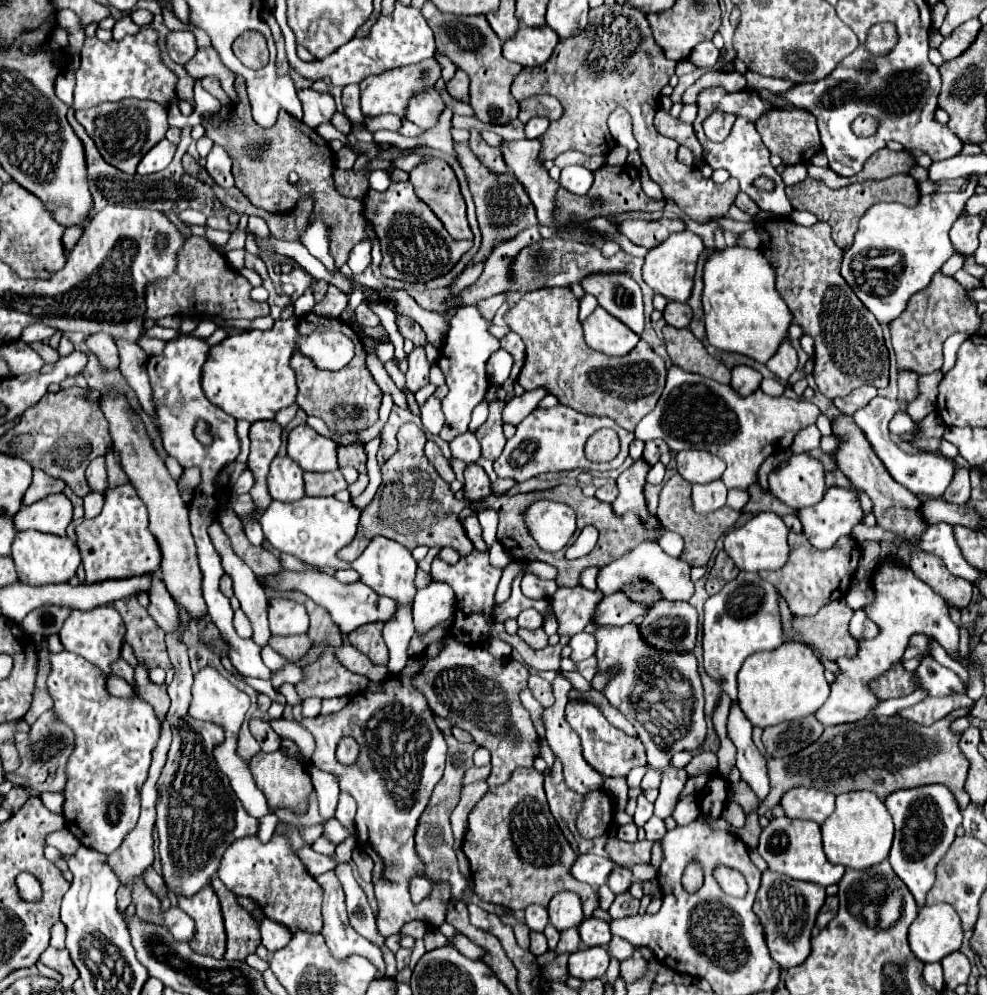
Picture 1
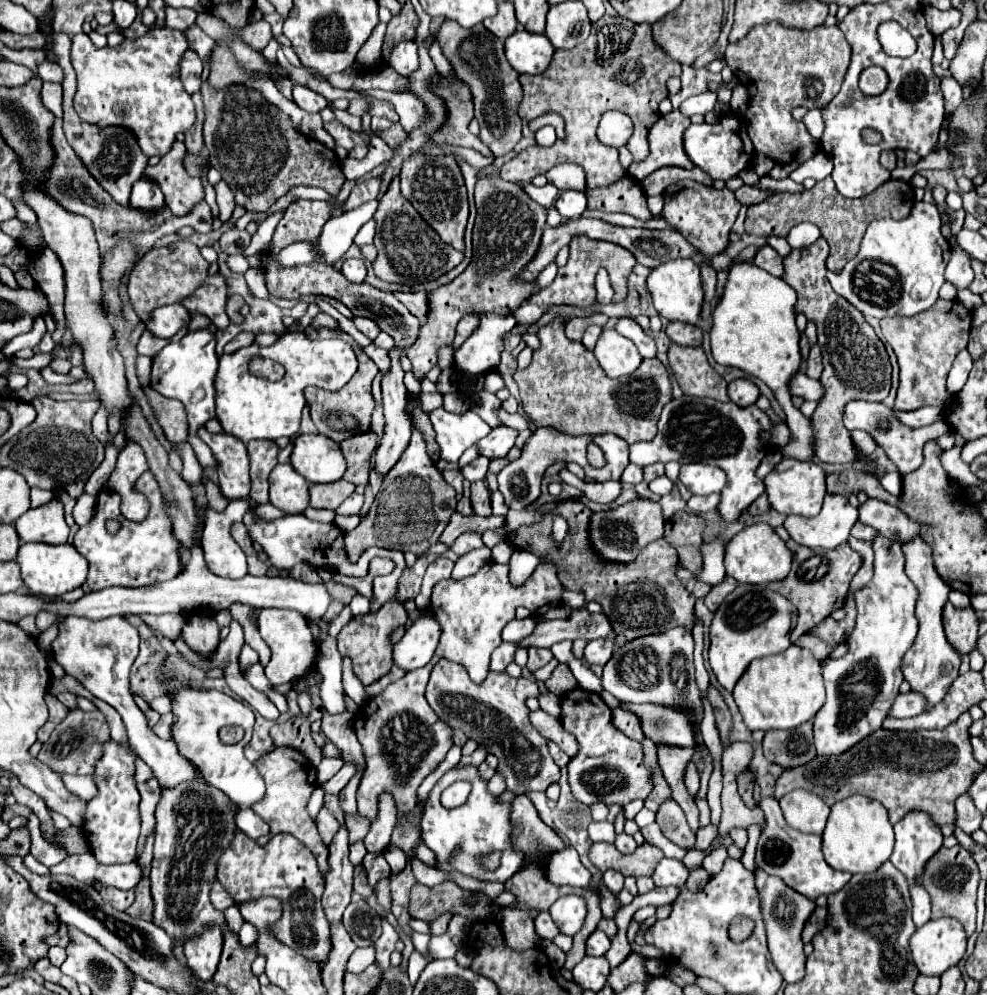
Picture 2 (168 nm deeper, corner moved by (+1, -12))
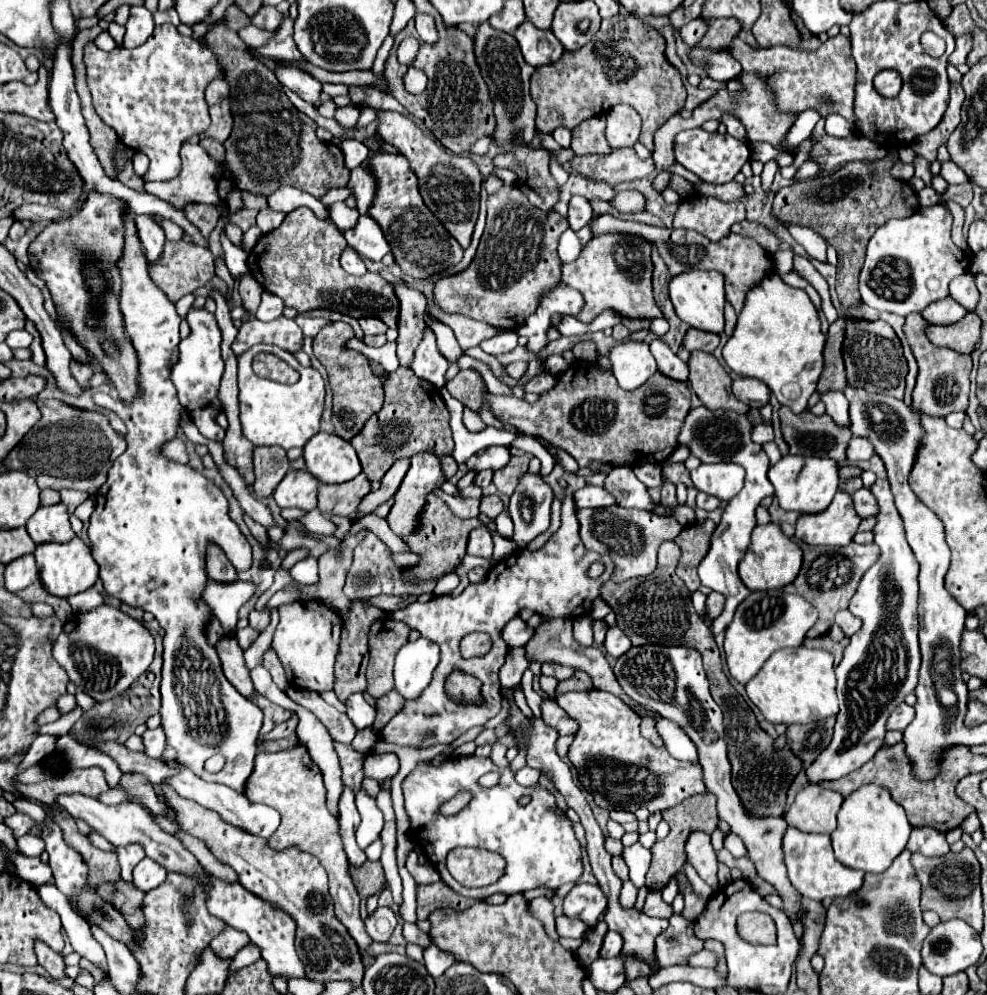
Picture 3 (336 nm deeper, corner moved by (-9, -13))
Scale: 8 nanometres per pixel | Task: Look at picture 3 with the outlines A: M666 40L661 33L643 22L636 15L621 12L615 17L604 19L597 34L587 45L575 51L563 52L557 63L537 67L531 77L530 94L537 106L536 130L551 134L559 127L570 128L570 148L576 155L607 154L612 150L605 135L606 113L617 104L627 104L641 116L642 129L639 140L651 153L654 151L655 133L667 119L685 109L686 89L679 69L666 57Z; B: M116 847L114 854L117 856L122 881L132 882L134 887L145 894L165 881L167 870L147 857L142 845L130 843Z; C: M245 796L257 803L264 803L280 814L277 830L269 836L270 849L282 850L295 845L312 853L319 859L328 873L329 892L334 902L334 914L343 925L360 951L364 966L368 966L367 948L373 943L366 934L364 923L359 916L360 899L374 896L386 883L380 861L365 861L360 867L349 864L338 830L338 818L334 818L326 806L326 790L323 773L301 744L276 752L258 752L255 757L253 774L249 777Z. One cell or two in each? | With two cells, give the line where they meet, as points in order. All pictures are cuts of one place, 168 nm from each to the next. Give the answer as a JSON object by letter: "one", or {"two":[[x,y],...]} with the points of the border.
{"A":{"two":[[605,114],[600,113],[590,116],[570,128]]},"B":{"two":[[145,855],[131,870],[132,881]]},"C":{"two":[[350,864],[348,866],[350,877],[360,898]]}}

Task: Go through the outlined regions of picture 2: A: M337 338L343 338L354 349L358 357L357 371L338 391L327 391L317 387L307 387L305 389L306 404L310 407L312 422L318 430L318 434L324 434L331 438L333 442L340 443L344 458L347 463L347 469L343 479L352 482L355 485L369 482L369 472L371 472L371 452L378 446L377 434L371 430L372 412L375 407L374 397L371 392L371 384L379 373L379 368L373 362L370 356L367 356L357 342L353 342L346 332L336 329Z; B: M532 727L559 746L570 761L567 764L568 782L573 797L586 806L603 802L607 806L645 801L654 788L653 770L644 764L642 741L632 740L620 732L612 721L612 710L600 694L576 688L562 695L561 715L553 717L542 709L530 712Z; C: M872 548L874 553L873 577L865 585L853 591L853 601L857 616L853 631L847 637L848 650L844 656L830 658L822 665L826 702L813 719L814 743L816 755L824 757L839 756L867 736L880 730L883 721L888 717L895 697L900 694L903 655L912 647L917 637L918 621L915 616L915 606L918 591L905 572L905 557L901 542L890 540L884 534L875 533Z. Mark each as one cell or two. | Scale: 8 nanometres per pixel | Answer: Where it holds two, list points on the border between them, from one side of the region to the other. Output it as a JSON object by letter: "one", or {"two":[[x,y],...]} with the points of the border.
{"A":{"two":[[370,427],[361,433],[347,437],[340,443]]},"B":{"two":[[560,717],[559,720],[562,725],[577,742],[576,753],[570,757]]},"C":"one"}

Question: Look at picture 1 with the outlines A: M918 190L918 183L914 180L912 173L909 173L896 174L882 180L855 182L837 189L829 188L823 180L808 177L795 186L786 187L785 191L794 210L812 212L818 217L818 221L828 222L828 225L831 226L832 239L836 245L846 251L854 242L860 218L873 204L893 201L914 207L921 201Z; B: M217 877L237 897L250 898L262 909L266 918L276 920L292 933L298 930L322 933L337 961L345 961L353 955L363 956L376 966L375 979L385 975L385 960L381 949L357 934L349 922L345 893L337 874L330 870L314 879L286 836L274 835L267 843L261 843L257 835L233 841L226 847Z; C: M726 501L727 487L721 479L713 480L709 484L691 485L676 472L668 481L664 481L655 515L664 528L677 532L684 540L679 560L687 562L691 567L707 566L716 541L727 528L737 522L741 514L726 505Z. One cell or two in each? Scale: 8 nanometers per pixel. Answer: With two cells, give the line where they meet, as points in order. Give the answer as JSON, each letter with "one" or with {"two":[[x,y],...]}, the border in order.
{"A":"one","B":{"two":[[316,879],[315,881],[323,890],[321,932]]},"C":{"two":[[692,485],[690,488],[690,499],[692,508],[697,513],[708,513],[725,505]]}}

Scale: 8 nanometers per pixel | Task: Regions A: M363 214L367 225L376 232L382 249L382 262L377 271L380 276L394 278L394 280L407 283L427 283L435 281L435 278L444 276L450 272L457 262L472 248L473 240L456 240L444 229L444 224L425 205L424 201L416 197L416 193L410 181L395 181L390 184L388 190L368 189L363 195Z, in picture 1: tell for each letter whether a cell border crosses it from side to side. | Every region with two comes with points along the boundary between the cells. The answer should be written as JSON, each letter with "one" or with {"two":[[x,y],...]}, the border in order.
{"A":"one"}

